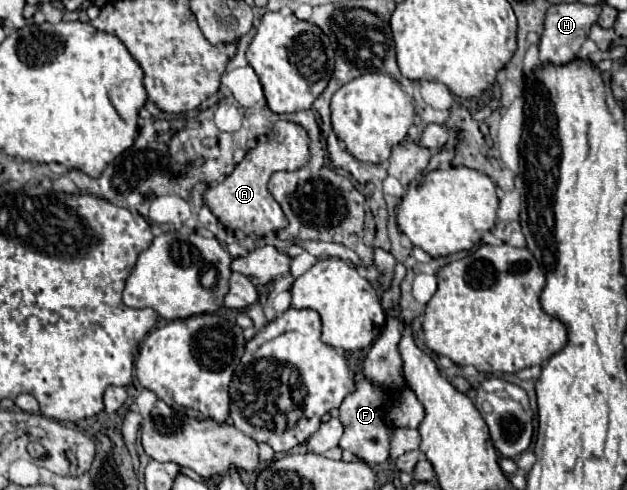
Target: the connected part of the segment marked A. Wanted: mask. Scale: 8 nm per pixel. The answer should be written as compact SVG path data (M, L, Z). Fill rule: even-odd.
M278 121L272 127L272 133L264 141L260 141L254 149L250 149L246 157L234 167L234 171L222 183L214 183L206 189L204 193L206 205L228 229L242 229L246 235L264 237L270 231L284 229L288 219L284 217L274 197L268 193L266 183L270 175L276 171L296 171L304 167L310 159L308 143L310 139L304 127L290 121Z

